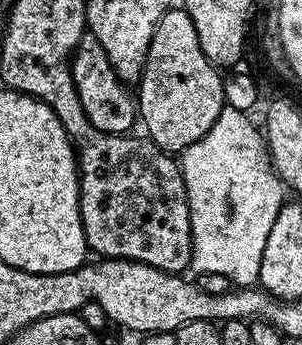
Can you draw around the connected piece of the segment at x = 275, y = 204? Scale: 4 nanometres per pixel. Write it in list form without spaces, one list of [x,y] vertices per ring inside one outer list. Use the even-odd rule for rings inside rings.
[[[224,105],[221,116],[205,132],[197,144],[181,151],[181,165],[185,192],[191,213],[191,253],[190,269],[196,275],[216,274],[225,276],[233,284],[238,283],[239,262],[258,263],[261,252],[265,252],[265,240],[269,240],[269,228],[277,220],[279,209],[285,205],[285,187],[275,174],[275,167],[267,153],[267,143],[260,127],[247,119],[248,115],[234,106]]]

